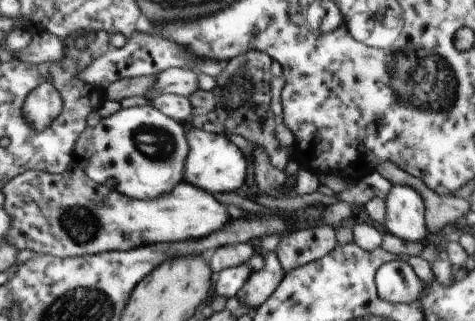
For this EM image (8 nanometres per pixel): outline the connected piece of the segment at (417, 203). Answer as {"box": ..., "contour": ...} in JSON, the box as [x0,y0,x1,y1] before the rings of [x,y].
{"box":[386,185,429,242],"contour":[[[393,185],[386,198],[386,232],[404,242],[429,238],[425,223],[425,204],[421,194],[406,185]]]}

